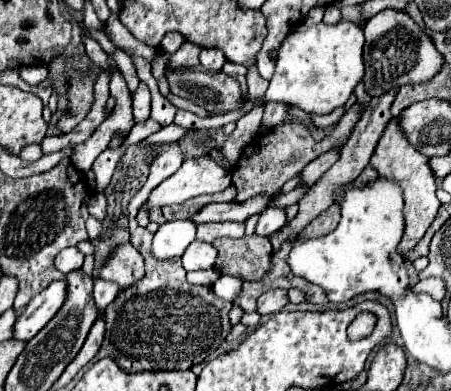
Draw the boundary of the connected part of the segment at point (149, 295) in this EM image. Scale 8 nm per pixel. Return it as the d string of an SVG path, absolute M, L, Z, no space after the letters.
M176 142L164 144L156 162L150 166L150 176L128 204L128 228L132 246L146 260L146 276L118 292L116 300L104 308L106 336L94 360L114 358L124 372L160 372L160 370L188 370L202 364L232 330L228 312L232 302L214 296L208 286L194 286L186 280L186 270L178 258L158 260L152 256L154 234L140 228L136 222L138 208L148 200L150 192L168 176L172 176L184 162L184 154Z

